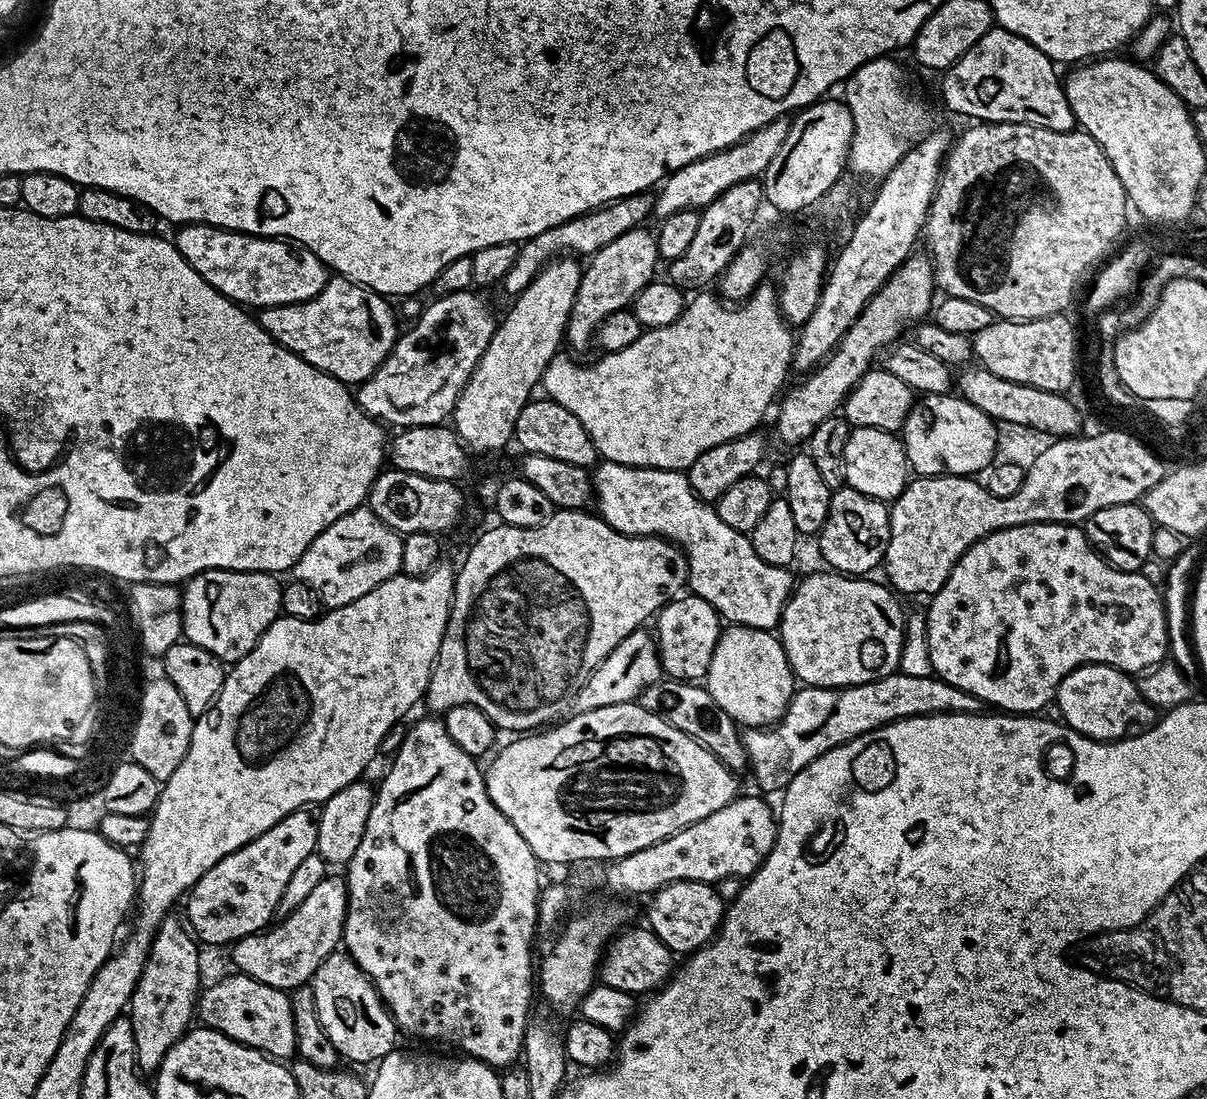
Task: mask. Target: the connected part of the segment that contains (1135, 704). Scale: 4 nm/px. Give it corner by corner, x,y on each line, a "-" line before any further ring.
1084,664
1066,674
1058,686
1054,704
1060,707
1059,719
1067,727
1101,742
1122,740
1133,730
1151,725
1154,720
1154,709
1142,698
1137,681
1129,673
1105,664

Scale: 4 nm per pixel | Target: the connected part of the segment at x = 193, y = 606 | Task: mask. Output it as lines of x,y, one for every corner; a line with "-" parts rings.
208,568
183,585
183,639
210,650
222,662
242,659
260,640
260,635
281,615
281,581
270,572
231,572

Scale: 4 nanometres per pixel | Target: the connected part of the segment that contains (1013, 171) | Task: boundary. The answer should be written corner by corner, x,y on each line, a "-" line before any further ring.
976,122
960,137
951,141
948,154
940,169
940,181
924,222
923,243
928,243
927,255
932,262
932,270
941,293
954,298
970,298
970,302
978,302
978,306
986,306
993,317
1001,320
1041,320
1047,316
1055,316
1065,311
1064,307
1072,300
1072,291
1080,280
1080,275
1095,260
1100,260
1108,252
1108,247
1120,236
1124,223
1128,220
1130,205
1128,195
1114,170
1114,166
1106,158
1102,146
1090,133
1083,130
1055,132
1049,128
1039,128
1029,124
994,124

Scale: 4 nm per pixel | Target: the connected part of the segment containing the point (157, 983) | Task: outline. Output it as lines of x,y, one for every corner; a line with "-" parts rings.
172,914
166,916
157,928
146,966
128,1007
128,1019
134,1030
137,1067
146,1074
159,1069
165,1055
191,1027
190,1020
194,1018
201,987
198,942
183,921
174,917

